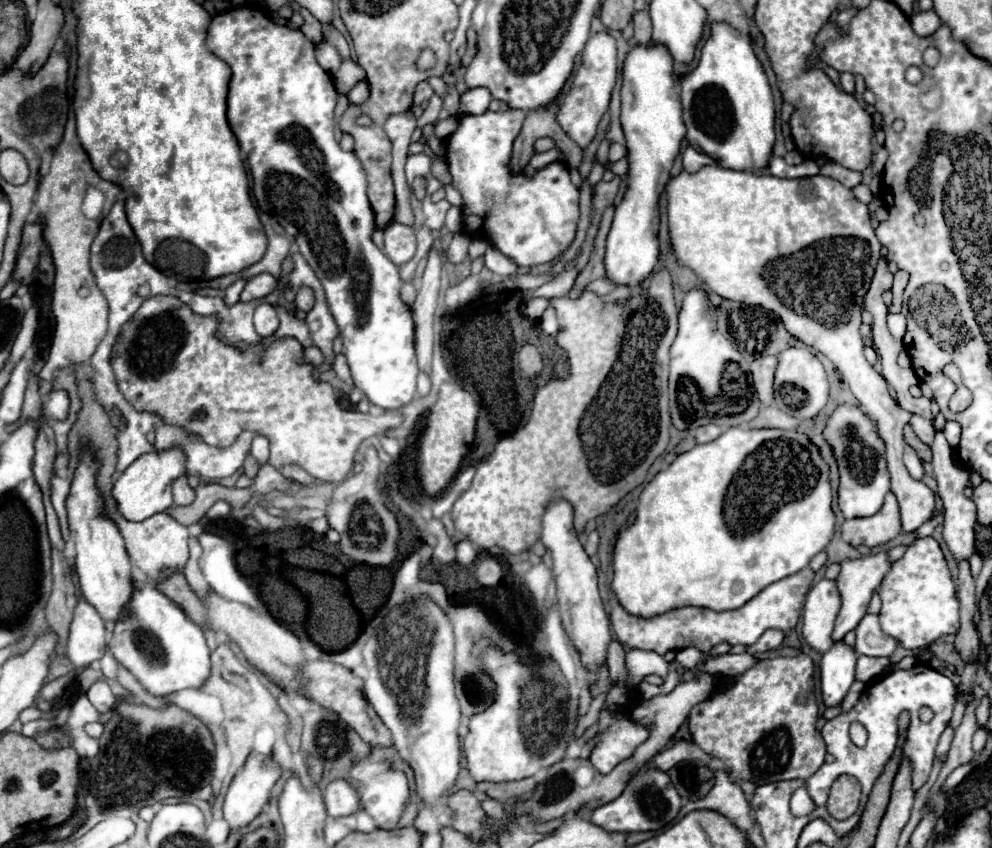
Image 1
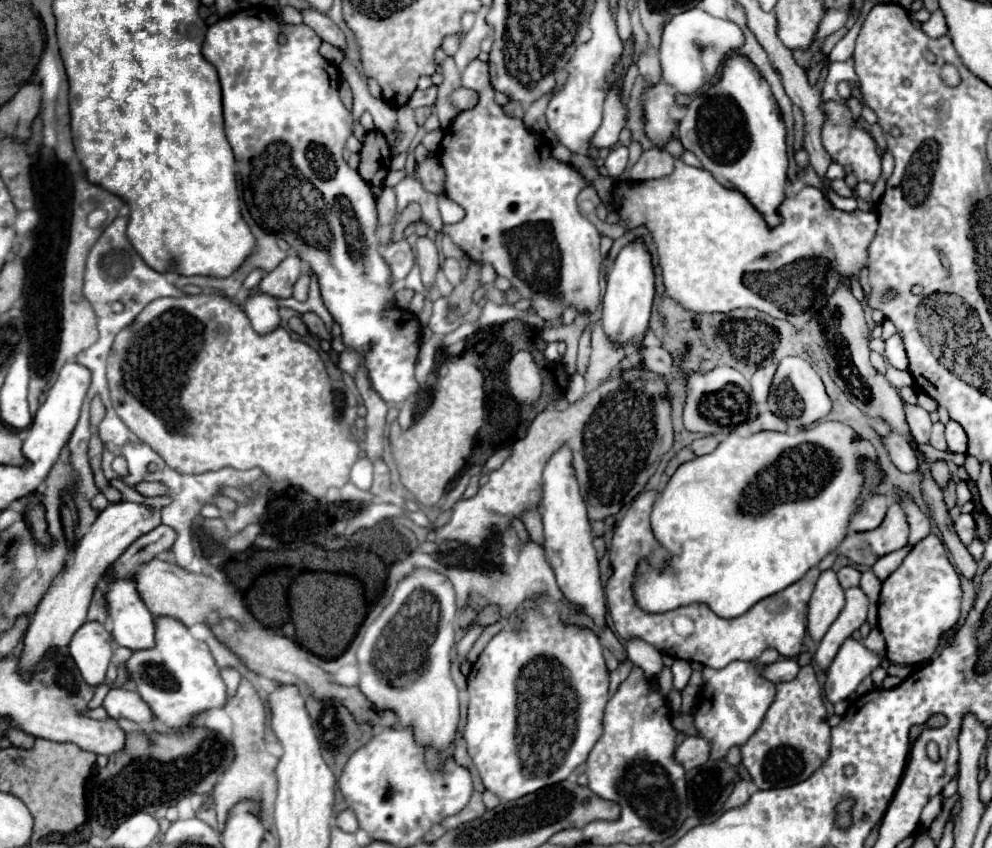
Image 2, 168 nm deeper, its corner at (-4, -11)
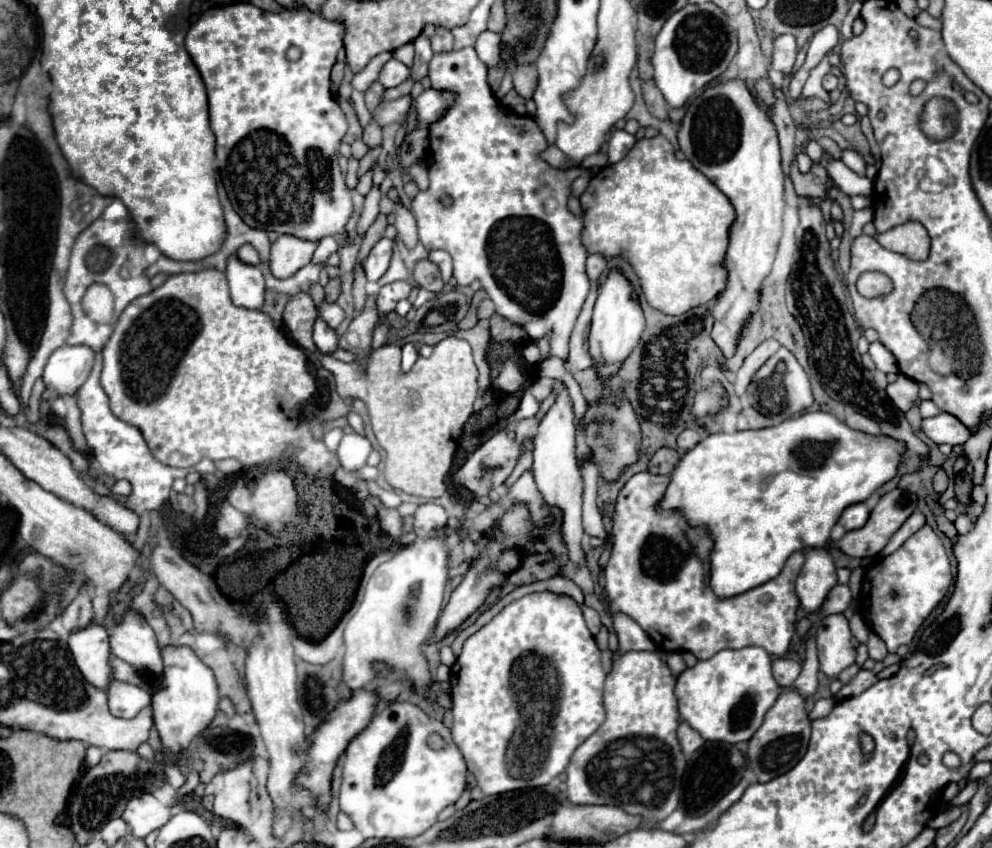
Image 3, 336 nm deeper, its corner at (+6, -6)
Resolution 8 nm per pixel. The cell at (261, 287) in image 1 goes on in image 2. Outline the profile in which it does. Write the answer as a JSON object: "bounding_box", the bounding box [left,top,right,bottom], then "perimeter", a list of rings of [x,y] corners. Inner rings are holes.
{"bounding_box":[260,255,304,297],"perimeter":[[[288,255],[274,271],[266,273],[260,281],[260,291],[272,295],[272,297],[290,297],[292,287],[298,281],[300,273],[304,269],[304,263],[298,255]]]}

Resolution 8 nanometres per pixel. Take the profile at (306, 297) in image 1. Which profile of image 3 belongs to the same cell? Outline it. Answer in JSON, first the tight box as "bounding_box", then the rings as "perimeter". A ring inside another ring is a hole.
{"bounding_box":[312,316,338,354],"perimeter":[[[318,316],[312,328],[312,336],[314,336],[314,344],[320,348],[322,354],[332,354],[338,348],[338,338],[332,332],[332,328]]]}

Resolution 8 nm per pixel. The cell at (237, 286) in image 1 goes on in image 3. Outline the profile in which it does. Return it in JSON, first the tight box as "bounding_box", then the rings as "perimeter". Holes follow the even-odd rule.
{"bounding_box":[236,244,260,266],"perimeter":[[[244,244],[244,246],[238,250],[236,256],[238,256],[242,262],[250,264],[250,266],[258,266],[258,264],[260,264],[260,256],[258,256],[258,252],[256,252],[250,244]]]}

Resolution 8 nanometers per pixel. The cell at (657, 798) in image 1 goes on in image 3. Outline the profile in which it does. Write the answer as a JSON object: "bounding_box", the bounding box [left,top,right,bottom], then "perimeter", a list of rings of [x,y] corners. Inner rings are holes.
{"bounding_box":[566,652,686,828],"perimeter":[[[626,652],[620,658],[614,660],[614,666],[610,670],[610,674],[606,676],[606,684],[604,684],[604,708],[606,708],[606,720],[604,724],[588,738],[584,740],[576,752],[570,758],[570,764],[566,768],[566,784],[568,784],[568,800],[572,804],[612,804],[618,806],[622,810],[626,810],[628,814],[640,816],[642,818],[642,828],[658,828],[676,808],[678,808],[678,798],[680,798],[680,784],[682,784],[682,774],[686,768],[686,756],[682,754],[678,740],[676,740],[676,728],[678,728],[678,702],[674,698],[674,684],[676,678],[670,674],[670,668],[660,660],[658,652]]]}

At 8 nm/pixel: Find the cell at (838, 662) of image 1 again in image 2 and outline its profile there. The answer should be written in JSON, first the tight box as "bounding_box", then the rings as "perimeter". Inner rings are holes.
{"bounding_box":[826,637,884,703],"perimeter":[[[848,637],[840,645],[830,669],[826,671],[826,697],[832,703],[846,699],[882,661],[884,657],[880,653],[870,651],[860,641]]]}

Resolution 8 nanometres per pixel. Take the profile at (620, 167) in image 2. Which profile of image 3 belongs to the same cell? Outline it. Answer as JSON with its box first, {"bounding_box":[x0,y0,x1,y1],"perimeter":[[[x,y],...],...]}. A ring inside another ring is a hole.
{"bounding_box":[606,130,636,166],"perimeter":[[[614,130],[610,140],[608,140],[608,146],[606,146],[606,156],[608,156],[606,166],[614,164],[614,162],[620,162],[630,152],[634,142],[636,142],[636,138],[632,134],[628,134],[626,130]]]}

